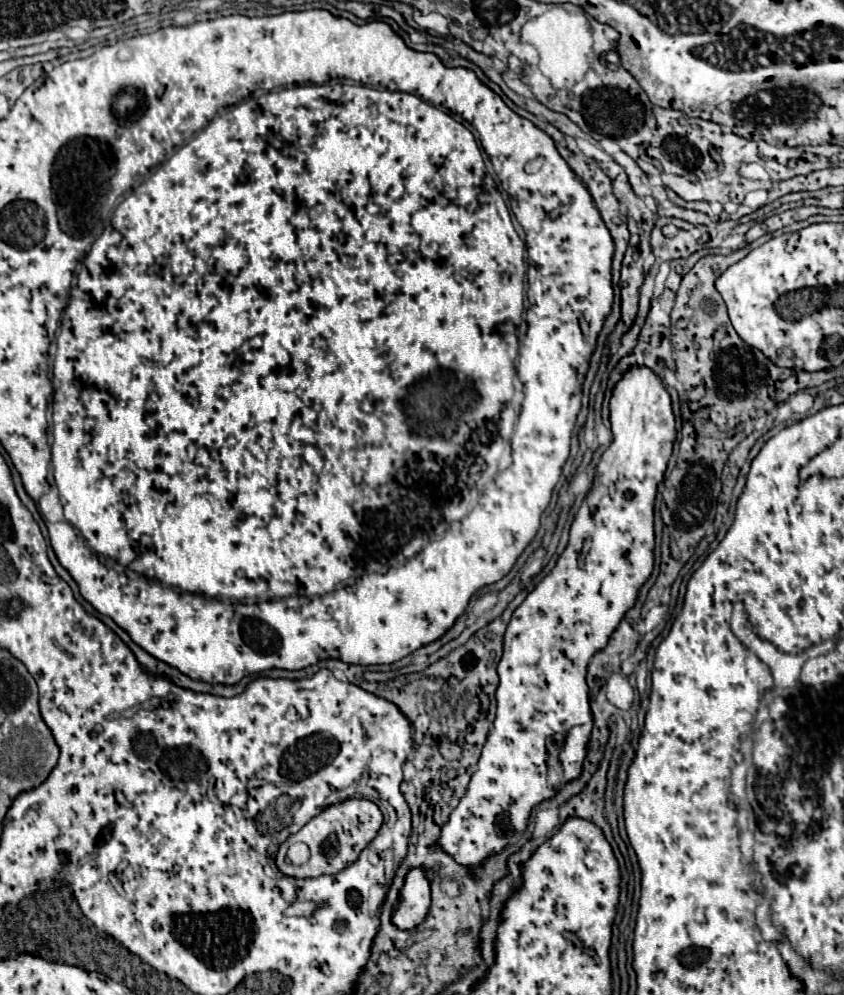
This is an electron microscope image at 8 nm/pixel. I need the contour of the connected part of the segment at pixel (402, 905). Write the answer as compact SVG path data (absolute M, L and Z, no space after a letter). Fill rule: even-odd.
M413 869L411 873L407 873L405 887L399 895L399 905L393 913L393 923L397 923L403 929L411 929L415 923L423 921L429 903L429 881L425 879L421 869Z

